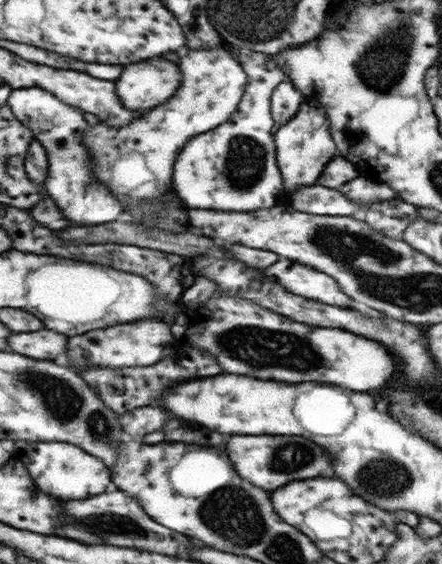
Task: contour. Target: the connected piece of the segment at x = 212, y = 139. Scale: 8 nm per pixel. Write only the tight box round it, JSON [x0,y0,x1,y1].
[174,52,290,212]

